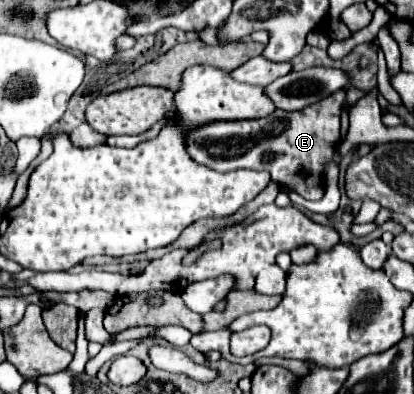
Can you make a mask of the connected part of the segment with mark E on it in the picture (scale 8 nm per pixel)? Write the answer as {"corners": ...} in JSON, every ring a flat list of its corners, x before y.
{"corners":[[349,87,307,105,301,111,275,109,269,117,237,123,211,123,193,131,187,139,189,155,215,171,233,171,237,167,265,169,281,187,299,193,303,199,319,201,323,197,323,165,333,157,333,145,339,139,339,115]]}

